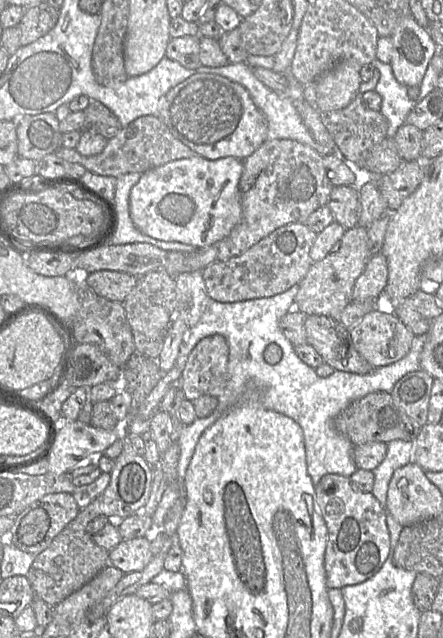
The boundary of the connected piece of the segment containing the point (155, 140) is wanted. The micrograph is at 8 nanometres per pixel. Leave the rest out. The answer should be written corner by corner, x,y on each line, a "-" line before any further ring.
155,115
141,116
131,122
113,138
104,150
94,156
83,156
75,149
60,147
55,154
69,163
82,165
86,170
102,176
118,178
127,173
144,173
163,164
197,155
174,137
167,125

